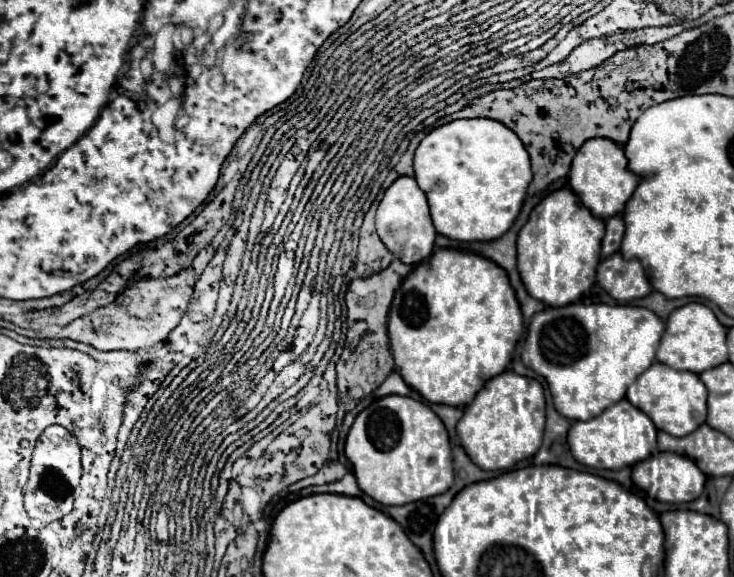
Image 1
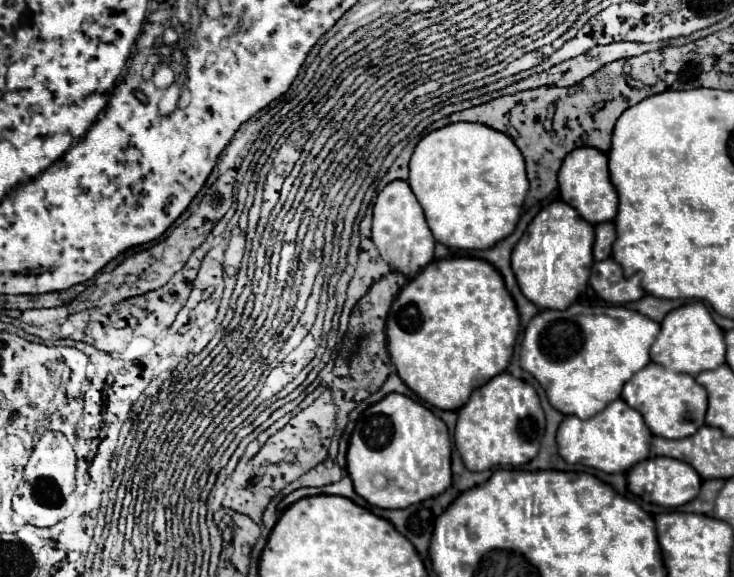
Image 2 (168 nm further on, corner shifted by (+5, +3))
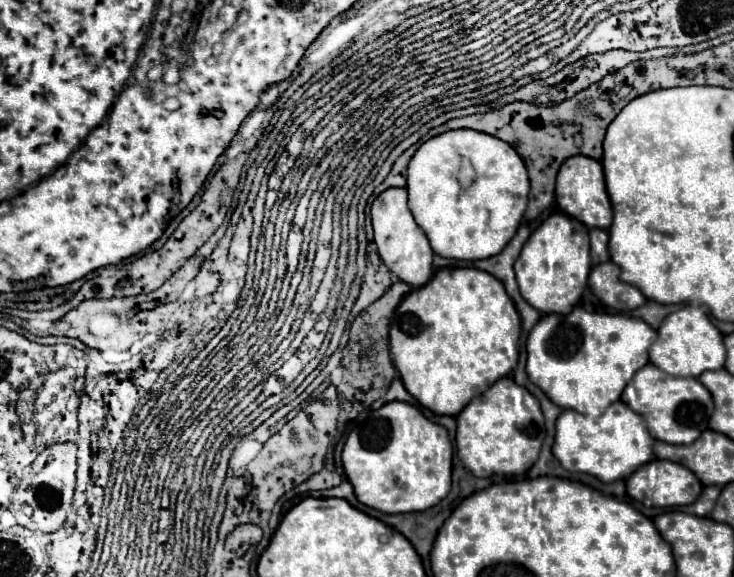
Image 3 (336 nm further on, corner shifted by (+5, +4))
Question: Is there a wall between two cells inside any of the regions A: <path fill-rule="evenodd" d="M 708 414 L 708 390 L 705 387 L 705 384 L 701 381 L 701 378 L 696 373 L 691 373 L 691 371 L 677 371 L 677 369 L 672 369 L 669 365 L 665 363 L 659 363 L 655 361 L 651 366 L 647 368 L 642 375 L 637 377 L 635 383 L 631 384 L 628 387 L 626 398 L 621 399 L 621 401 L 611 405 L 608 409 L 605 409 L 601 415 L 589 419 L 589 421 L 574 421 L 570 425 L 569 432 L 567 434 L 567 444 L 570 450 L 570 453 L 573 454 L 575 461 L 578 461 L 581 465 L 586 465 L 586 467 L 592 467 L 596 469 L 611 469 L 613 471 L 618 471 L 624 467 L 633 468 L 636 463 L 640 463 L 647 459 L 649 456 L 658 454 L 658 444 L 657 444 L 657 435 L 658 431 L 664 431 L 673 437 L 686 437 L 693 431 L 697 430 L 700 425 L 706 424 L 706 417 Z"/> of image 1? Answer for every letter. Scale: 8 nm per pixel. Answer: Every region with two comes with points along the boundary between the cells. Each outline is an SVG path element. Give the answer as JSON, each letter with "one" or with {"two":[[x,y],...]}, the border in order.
{"A":{"two":[[626,397],[648,416],[658,430]]}}

